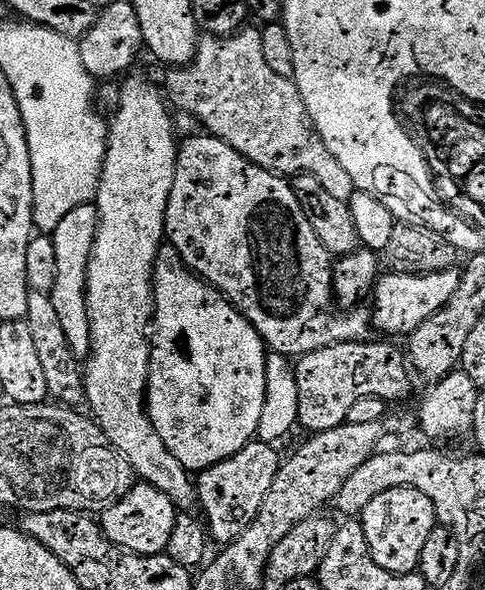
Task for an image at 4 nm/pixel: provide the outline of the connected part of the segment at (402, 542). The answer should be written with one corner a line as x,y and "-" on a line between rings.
409,486
390,488
366,504
362,525
374,564
391,574
415,574
420,569
422,547
438,524
436,506
421,490

